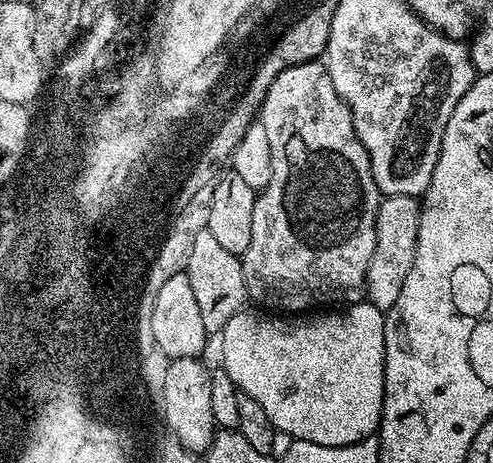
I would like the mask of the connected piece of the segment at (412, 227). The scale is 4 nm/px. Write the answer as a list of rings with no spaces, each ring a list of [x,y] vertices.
[[[387,194],[378,203],[376,212],[376,248],[372,248],[372,260],[368,260],[364,294],[368,301],[383,312],[400,300],[404,280],[412,268],[418,239],[418,221],[422,215],[420,202],[413,194]]]

